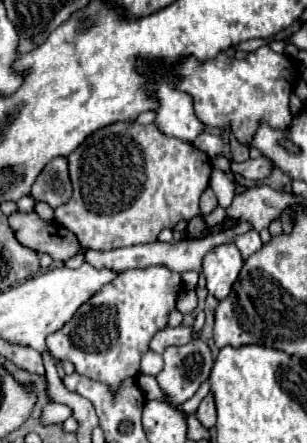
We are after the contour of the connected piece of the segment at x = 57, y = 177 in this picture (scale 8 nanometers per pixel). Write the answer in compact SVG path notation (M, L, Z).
M64 157L52 159L32 185L32 197L46 201L52 209L66 203L72 197L72 185L68 179L68 163Z

